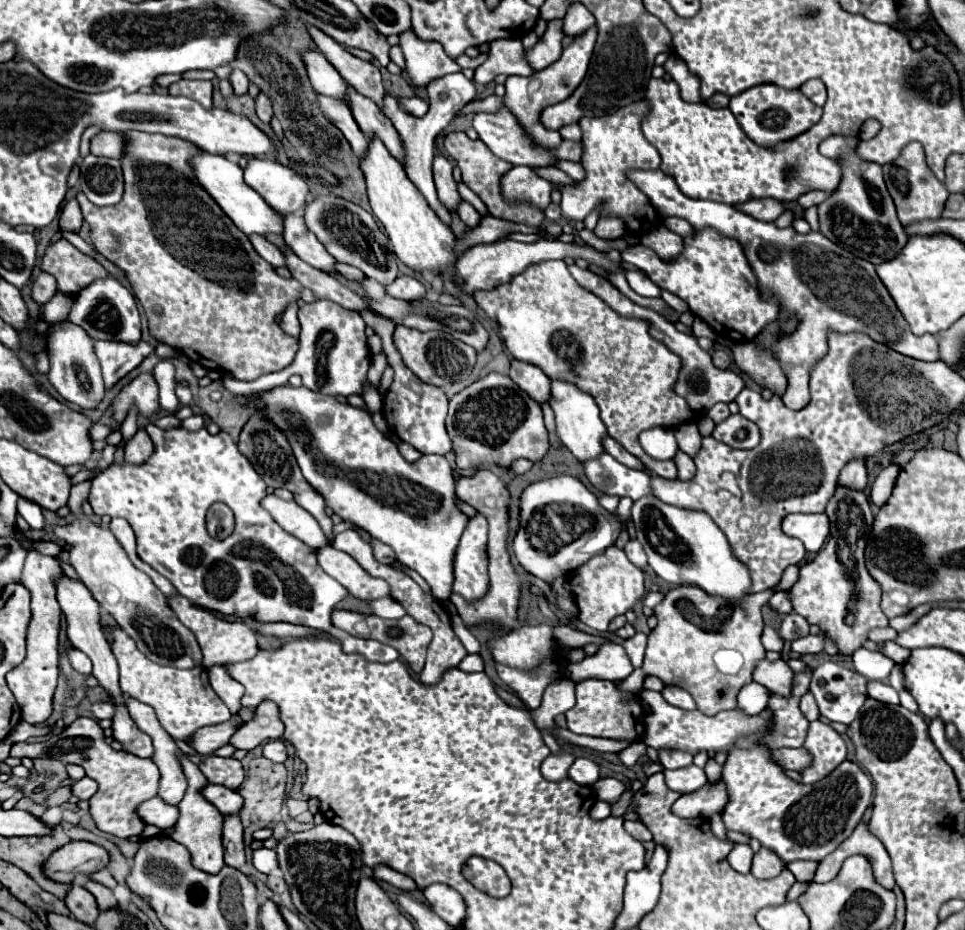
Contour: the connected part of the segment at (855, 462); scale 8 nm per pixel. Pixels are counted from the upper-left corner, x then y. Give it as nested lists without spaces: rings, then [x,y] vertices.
[[[855,457],[849,461],[849,465],[843,467],[839,475],[839,483],[849,485],[853,489],[865,489],[867,485],[867,465],[863,457]]]

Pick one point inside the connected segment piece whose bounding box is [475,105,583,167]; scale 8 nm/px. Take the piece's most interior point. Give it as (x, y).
(501, 132)

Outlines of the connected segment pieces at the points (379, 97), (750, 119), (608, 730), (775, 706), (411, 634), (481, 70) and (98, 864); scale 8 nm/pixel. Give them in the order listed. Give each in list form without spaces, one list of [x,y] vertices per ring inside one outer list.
[[[305,25],[309,37],[313,39],[313,43],[317,45],[317,49],[327,57],[327,61],[341,73],[341,77],[359,93],[363,93],[365,97],[377,101],[381,105],[383,101],[383,81],[381,81],[381,73],[379,69],[369,63],[369,61],[361,61],[355,55],[351,55],[349,51],[343,49],[343,45],[339,45],[335,39],[331,39],[329,35],[325,35],[321,29],[315,29],[311,25]]]
[[[757,85],[753,89],[747,89],[729,101],[729,109],[739,121],[741,129],[747,133],[751,141],[755,141],[761,147],[773,149],[775,145],[783,141],[791,141],[797,135],[805,133],[809,127],[813,127],[821,119],[821,107],[813,105],[803,93],[787,91],[775,85]]]
[[[585,679],[575,685],[577,703],[573,709],[565,713],[569,731],[577,735],[589,737],[605,737],[605,739],[625,739],[625,737],[641,737],[643,735],[643,711],[637,703],[623,703],[621,697],[633,697],[631,693],[623,693],[617,689],[613,681],[601,679]]]
[[[807,667],[801,673],[795,673],[793,677],[793,691],[789,697],[783,695],[769,695],[767,709],[771,711],[769,727],[759,731],[753,737],[741,737],[735,745],[739,749],[749,749],[753,743],[759,743],[767,749],[777,747],[801,747],[805,741],[805,733],[809,729],[809,721],[801,717],[799,701],[809,691],[809,681],[813,675],[813,667]]]
[[[335,611],[333,613],[333,625],[341,627],[343,631],[347,631],[353,637],[365,637],[365,639],[375,639],[379,643],[391,645],[393,649],[399,651],[399,655],[409,663],[409,667],[415,673],[421,673],[423,665],[425,665],[425,653],[427,647],[431,643],[431,631],[423,625],[419,625],[417,621],[413,621],[413,617],[405,615],[401,619],[389,621],[389,619],[381,619],[375,615],[359,615],[359,613],[351,613],[351,611]]]
[[[519,39],[493,41],[487,61],[475,69],[475,83],[487,85],[501,73],[523,77],[529,77],[533,73],[533,69],[523,57],[523,45]]]
[[[71,841],[49,855],[43,863],[45,877],[57,883],[73,883],[77,875],[91,875],[109,863],[109,853],[87,841]]]

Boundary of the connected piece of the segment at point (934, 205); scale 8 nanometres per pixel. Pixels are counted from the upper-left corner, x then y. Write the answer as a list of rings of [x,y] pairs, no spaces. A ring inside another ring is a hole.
[[[909,143],[903,147],[901,155],[883,167],[883,177],[887,183],[887,189],[895,201],[897,217],[903,225],[913,223],[915,219],[939,219],[943,205],[947,201],[949,193],[943,183],[933,177],[931,169],[925,163],[925,153],[921,149],[921,143]]]

